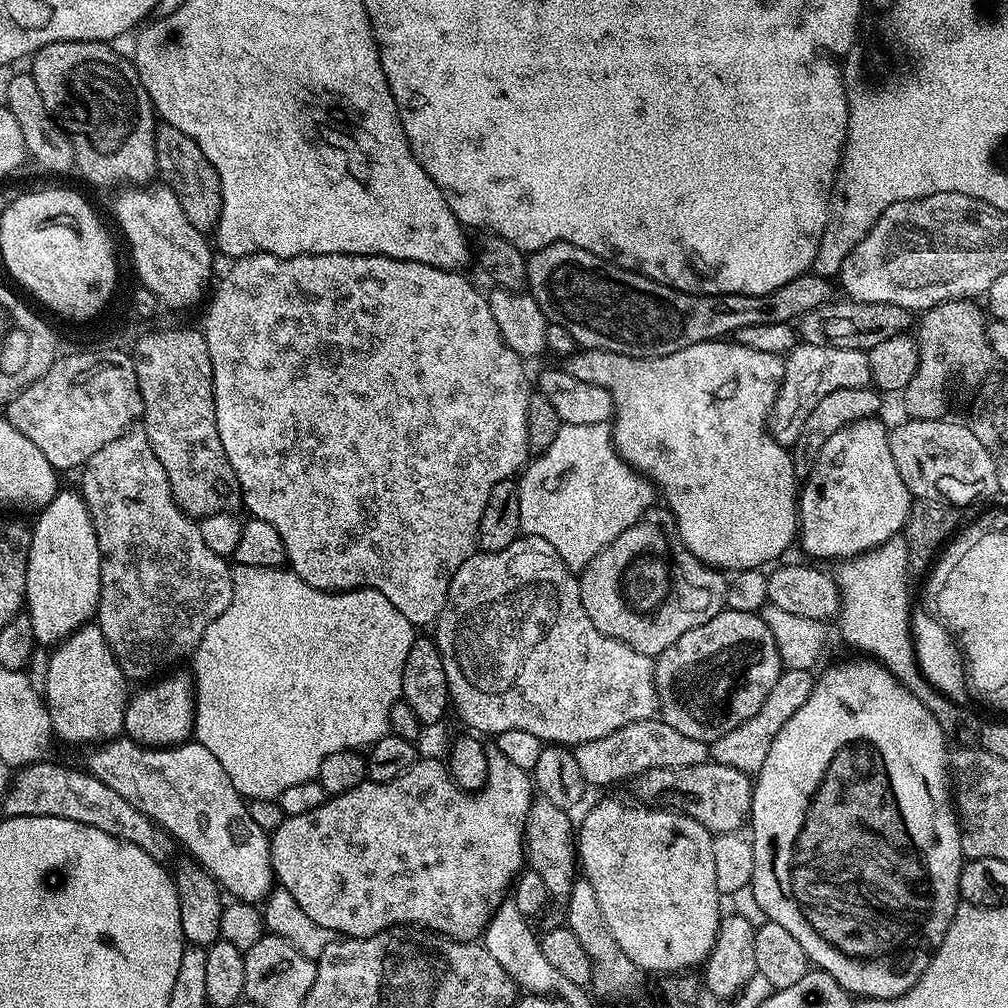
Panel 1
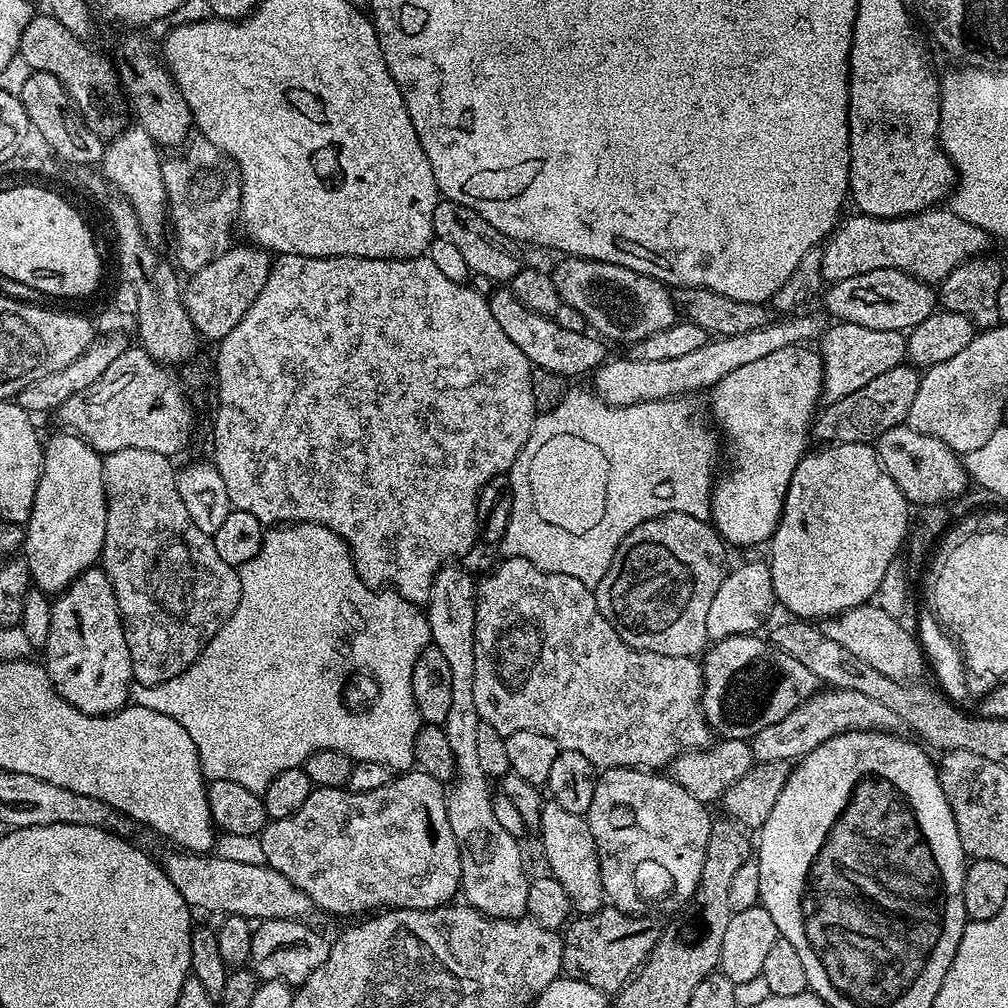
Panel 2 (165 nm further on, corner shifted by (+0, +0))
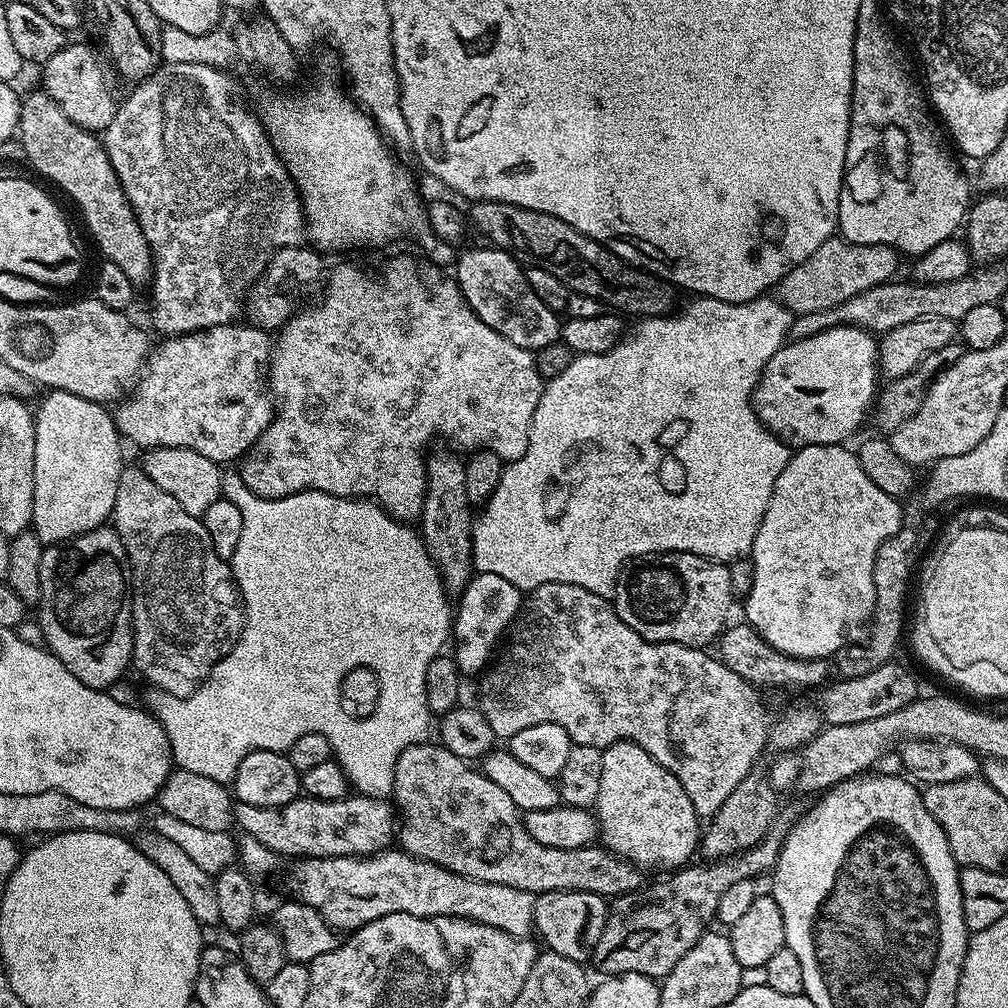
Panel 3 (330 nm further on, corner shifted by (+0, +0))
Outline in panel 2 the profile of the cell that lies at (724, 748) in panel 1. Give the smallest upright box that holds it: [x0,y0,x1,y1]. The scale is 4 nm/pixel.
[751,688,901,764]

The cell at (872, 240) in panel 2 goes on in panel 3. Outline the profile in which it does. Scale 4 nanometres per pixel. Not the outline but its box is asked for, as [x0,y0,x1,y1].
[778,238,898,316]

